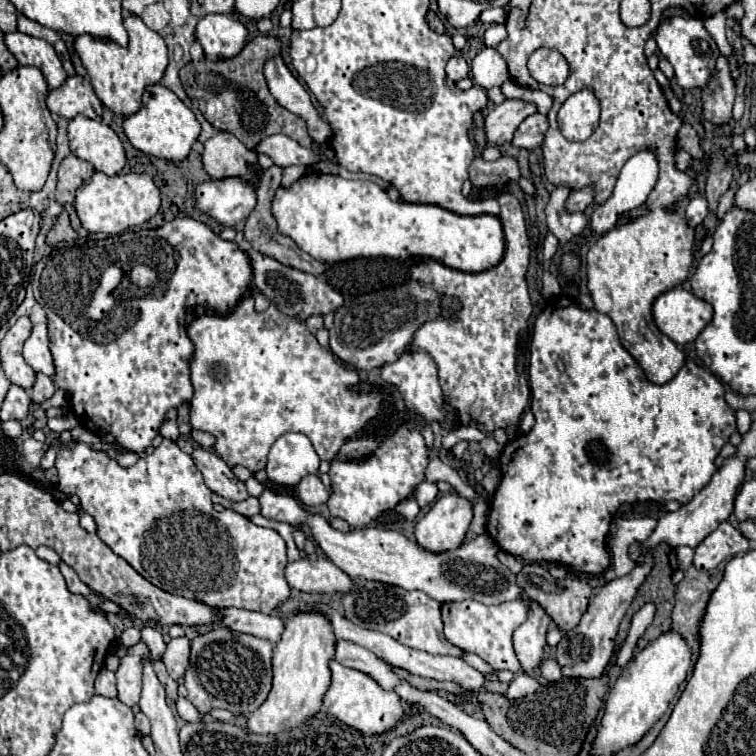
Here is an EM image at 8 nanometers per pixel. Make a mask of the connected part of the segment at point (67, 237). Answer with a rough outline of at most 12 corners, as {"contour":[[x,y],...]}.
{"contour":[[59,213],[55,225],[47,233],[47,243],[77,239],[77,233],[69,225],[69,215]]}

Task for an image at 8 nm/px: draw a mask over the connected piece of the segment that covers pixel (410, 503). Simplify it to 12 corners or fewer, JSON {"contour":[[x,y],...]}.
{"contour":[[403,499],[395,511],[413,521],[419,513],[415,499]]}

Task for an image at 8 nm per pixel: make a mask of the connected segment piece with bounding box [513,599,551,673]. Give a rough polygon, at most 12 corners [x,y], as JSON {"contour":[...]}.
{"contour":[[533,601],[529,619],[513,633],[525,673],[539,667],[547,645],[549,615]]}

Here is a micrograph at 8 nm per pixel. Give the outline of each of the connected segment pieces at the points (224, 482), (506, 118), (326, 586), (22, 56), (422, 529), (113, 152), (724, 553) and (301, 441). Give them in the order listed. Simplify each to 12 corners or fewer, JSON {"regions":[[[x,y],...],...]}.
{"regions":[[[217,453],[191,457],[213,493],[231,501],[249,497],[245,483]],[[505,99],[485,117],[485,139],[503,145],[519,123],[533,115],[533,103]],[[299,559],[285,569],[305,593],[349,593],[353,579],[329,559]],[[13,31],[5,45],[21,65],[37,67],[49,89],[67,79],[47,41]],[[447,493],[419,519],[415,539],[433,553],[465,539],[473,503]],[[77,115],[67,125],[73,155],[95,171],[123,169],[123,143],[107,123]],[[723,521],[695,549],[699,571],[749,551],[749,541]],[[301,433],[281,435],[267,459],[277,485],[319,473],[319,455]]]}

